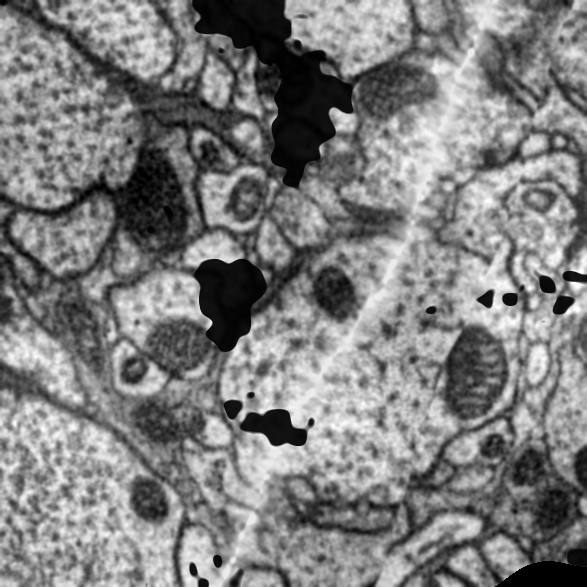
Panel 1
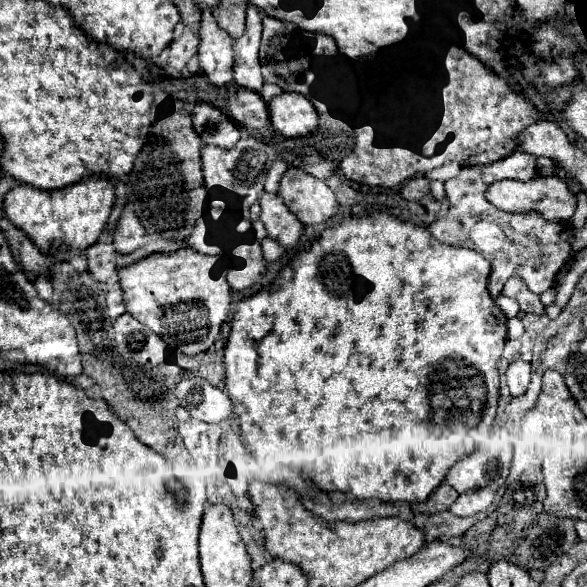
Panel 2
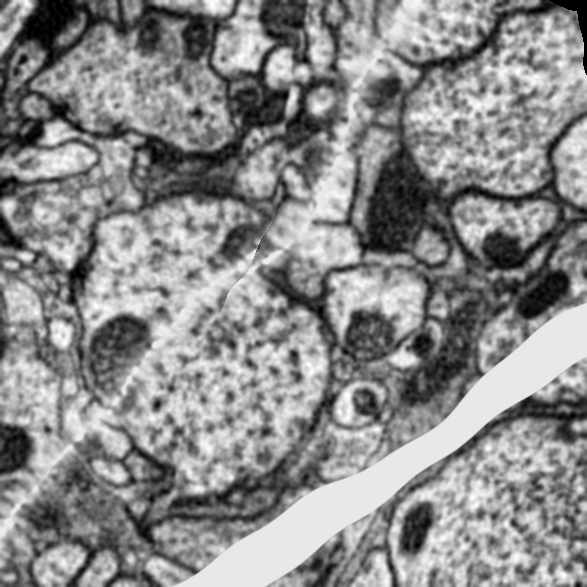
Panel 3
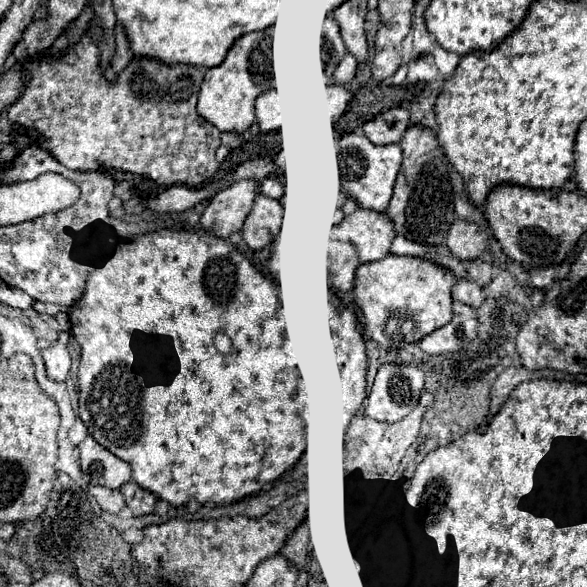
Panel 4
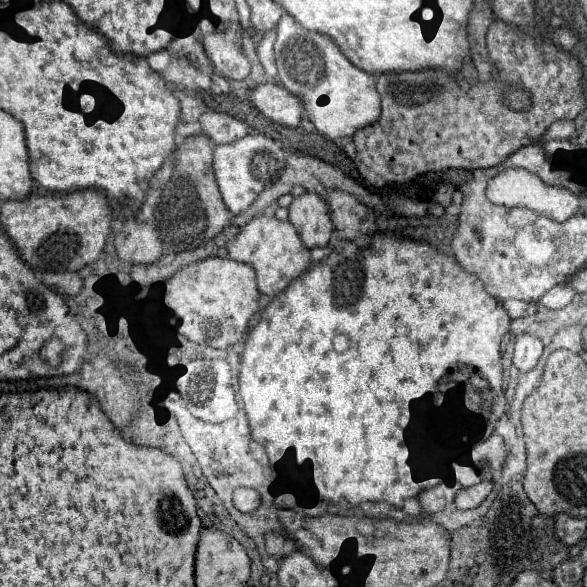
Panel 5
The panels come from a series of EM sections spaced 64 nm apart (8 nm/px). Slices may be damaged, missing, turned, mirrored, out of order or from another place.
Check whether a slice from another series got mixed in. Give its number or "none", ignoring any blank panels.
none

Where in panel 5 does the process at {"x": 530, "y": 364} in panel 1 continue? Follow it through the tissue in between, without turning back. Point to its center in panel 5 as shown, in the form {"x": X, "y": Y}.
{"x": 529, "y": 348}

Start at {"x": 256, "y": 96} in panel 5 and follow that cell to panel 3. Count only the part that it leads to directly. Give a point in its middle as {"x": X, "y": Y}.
{"x": 285, "y": 68}

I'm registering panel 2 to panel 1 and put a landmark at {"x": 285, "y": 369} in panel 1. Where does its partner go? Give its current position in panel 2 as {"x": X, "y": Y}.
{"x": 285, "y": 344}

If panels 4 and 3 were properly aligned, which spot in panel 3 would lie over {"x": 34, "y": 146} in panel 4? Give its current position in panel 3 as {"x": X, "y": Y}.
{"x": 53, "y": 113}

